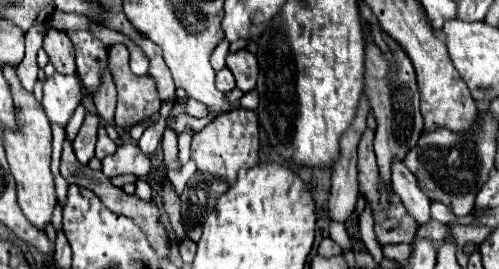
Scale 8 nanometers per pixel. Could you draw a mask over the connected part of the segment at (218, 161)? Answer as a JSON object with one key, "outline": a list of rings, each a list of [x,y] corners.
{"outline":[[[235,108],[227,114],[219,114],[209,126],[195,134],[191,142],[191,158],[195,160],[201,172],[215,174],[217,178],[225,178],[229,184],[235,182],[239,168],[251,168],[259,162],[259,124],[257,114],[253,110]]]}

